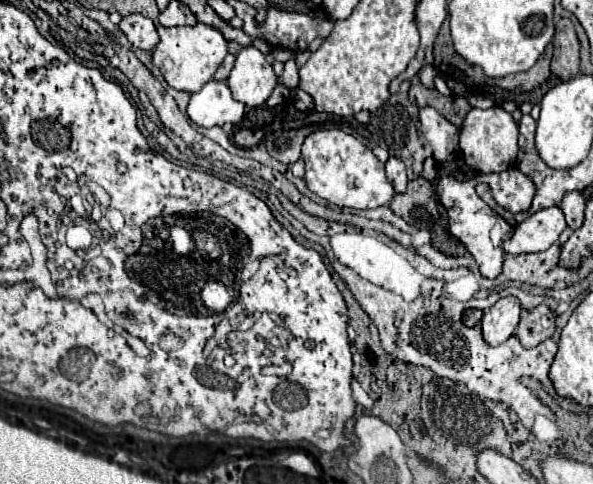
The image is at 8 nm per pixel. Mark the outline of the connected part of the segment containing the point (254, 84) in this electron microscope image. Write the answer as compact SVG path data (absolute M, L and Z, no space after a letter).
M249 46L239 52L227 84L235 100L245 106L261 106L277 86L277 78L265 56L255 46Z

